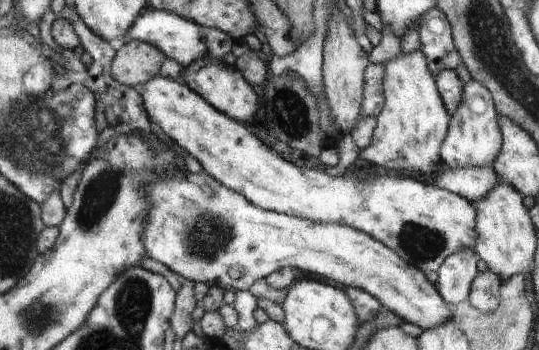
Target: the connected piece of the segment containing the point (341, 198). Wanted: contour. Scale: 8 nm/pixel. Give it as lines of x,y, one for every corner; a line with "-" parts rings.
159,74
145,84
142,98
148,118
200,162
209,176
263,210
311,222
347,224
372,235
426,274
437,272
450,254
467,248
474,250
477,244
476,207
459,194
398,174
359,179
350,175
329,176
318,169
299,170
180,79
164,78

